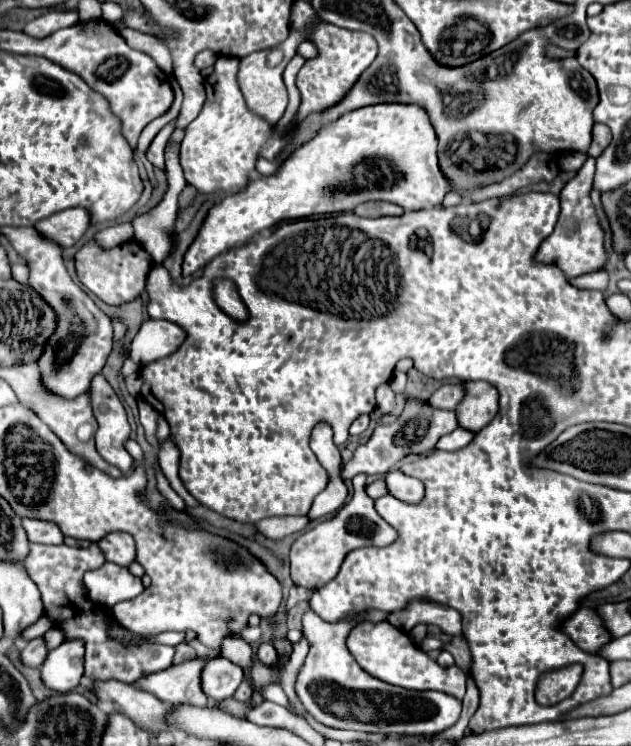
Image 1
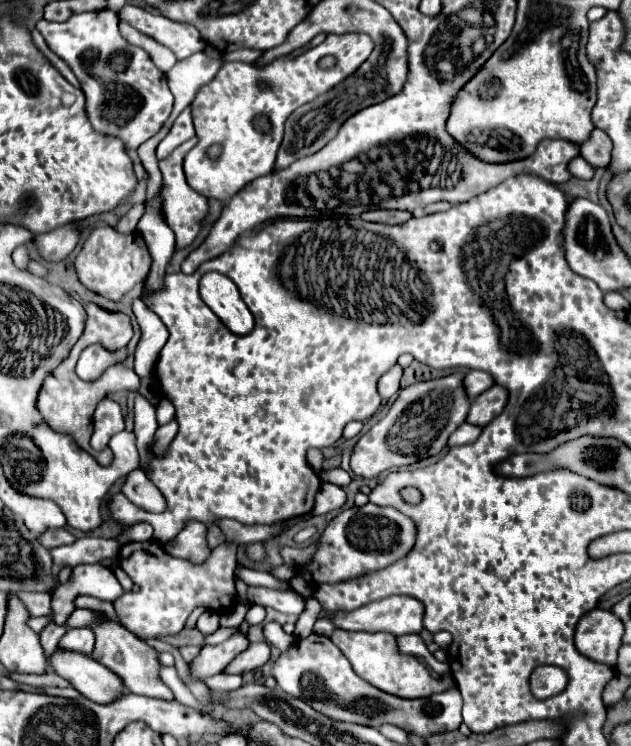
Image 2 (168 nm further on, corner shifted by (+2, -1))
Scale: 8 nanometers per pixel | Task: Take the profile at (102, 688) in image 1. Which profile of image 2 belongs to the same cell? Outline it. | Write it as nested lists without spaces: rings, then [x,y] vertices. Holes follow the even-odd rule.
[[[58,650],[52,656],[56,674],[66,678],[82,696],[98,704],[110,704],[126,694],[124,682],[112,670],[78,652]]]

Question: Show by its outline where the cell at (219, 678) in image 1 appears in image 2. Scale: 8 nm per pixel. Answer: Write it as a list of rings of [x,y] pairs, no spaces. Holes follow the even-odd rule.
[[[258,642],[248,646],[240,656],[236,656],[222,672],[224,674],[246,674],[256,668],[262,668],[270,658],[270,646],[266,642]]]

